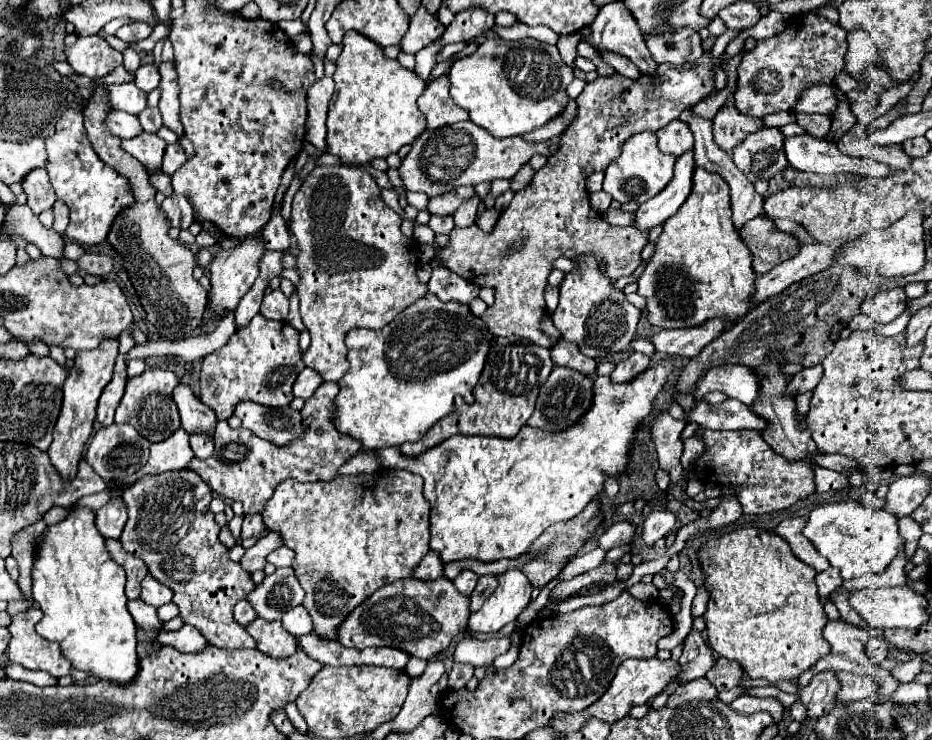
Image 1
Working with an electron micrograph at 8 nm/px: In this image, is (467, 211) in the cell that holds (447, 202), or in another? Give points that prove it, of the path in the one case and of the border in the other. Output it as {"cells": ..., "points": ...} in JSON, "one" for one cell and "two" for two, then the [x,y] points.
{"cells":"two","points":[[453,214],[455,214],[455,211],[457,211],[458,206],[461,205],[463,201],[467,201],[467,199],[470,199],[475,194]]}

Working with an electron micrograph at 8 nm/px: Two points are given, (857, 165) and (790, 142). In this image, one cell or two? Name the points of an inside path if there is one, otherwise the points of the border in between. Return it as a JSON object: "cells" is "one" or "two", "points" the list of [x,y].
{"cells":"one","points":[[818,164]]}

